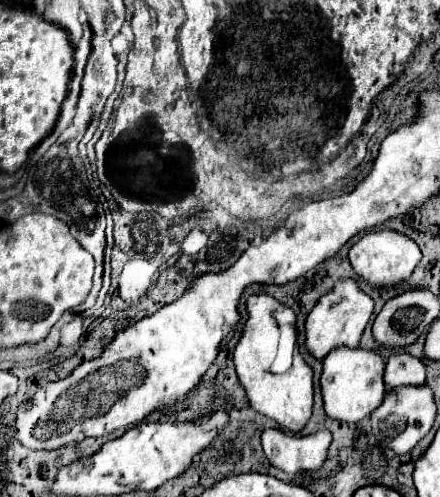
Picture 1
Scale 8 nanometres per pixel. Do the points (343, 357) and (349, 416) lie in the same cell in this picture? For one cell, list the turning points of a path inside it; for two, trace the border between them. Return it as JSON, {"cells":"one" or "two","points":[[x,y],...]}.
{"cells":"one","points":[[345,387]]}

